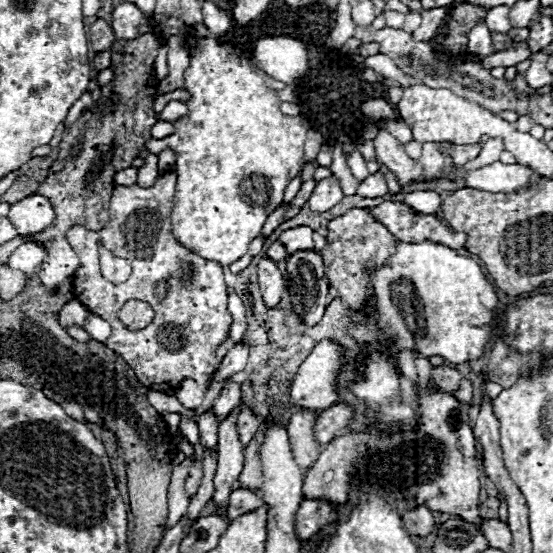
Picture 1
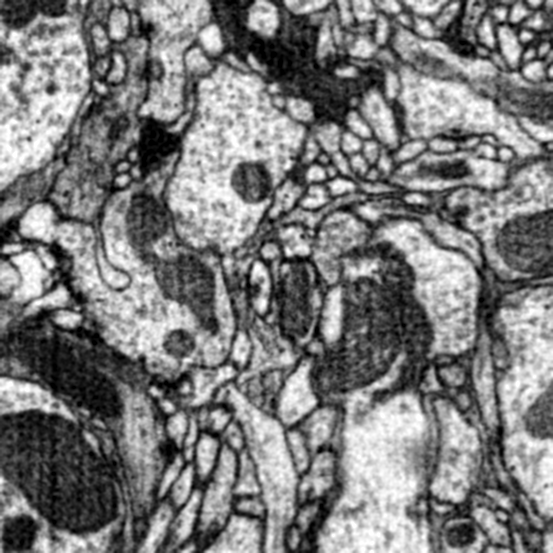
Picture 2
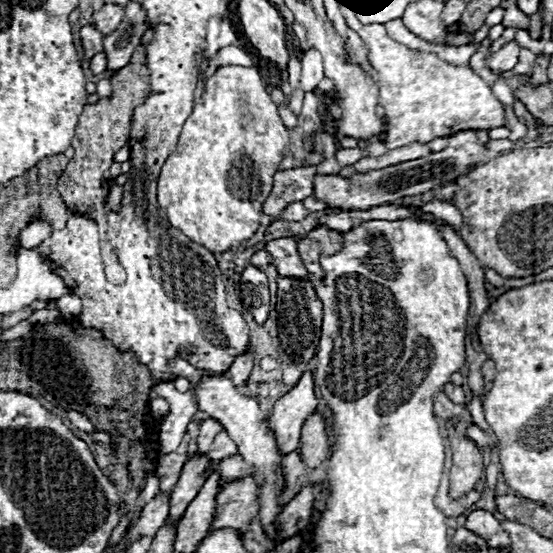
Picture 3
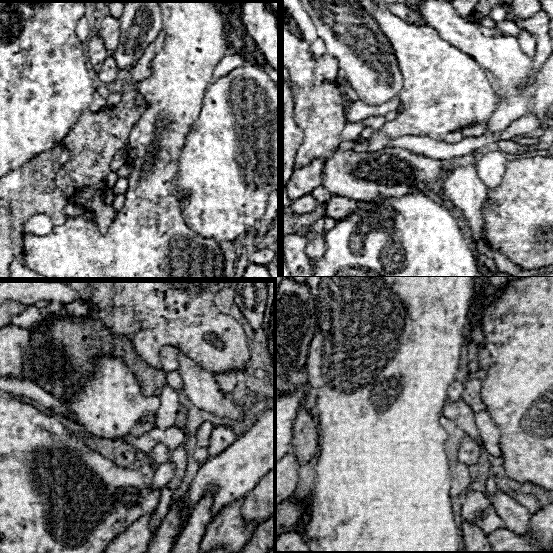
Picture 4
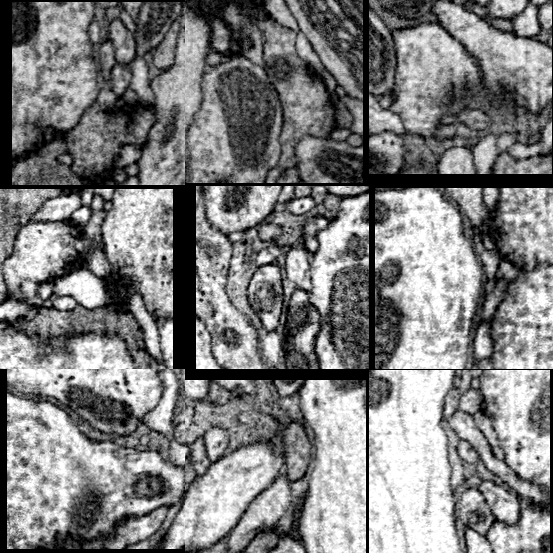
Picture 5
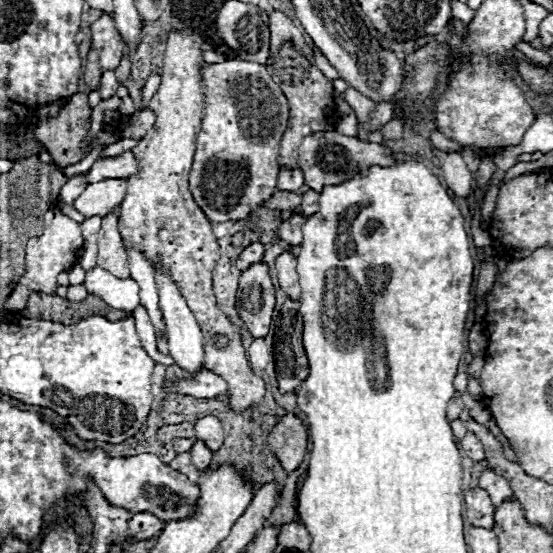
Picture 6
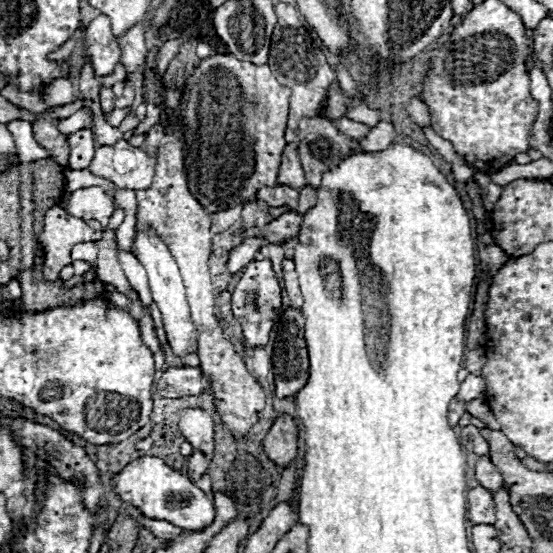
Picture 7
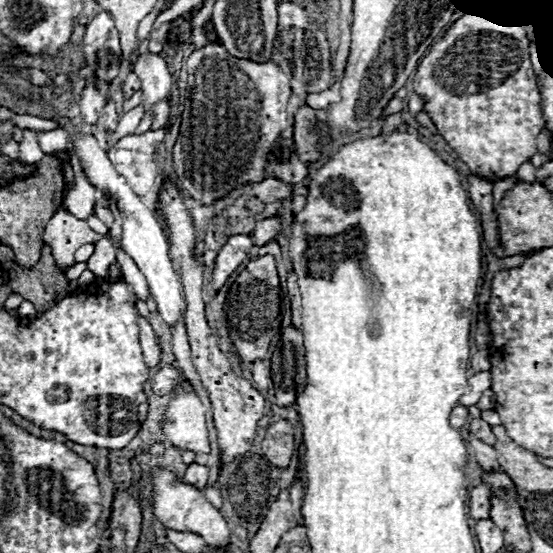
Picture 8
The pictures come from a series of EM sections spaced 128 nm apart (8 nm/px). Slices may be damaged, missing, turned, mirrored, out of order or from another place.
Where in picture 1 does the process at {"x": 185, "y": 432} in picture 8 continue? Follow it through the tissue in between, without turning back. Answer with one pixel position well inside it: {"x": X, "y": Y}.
{"x": 248, "y": 423}

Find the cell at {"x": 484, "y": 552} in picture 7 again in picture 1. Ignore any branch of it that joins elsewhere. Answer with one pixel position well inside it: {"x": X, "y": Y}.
{"x": 459, "y": 544}

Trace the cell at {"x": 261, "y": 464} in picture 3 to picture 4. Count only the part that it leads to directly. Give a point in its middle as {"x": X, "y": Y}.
{"x": 200, "y": 386}

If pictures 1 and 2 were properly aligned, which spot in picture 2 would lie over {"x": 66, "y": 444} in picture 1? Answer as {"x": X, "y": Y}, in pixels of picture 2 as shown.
{"x": 64, "y": 438}

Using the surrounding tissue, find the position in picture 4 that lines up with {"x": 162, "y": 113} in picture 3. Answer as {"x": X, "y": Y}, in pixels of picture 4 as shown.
{"x": 166, "y": 121}

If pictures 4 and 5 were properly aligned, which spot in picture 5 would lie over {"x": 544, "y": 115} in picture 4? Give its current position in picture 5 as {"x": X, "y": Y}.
{"x": 536, "y": 105}

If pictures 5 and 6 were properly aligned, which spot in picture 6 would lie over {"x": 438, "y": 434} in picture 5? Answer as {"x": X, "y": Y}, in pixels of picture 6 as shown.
{"x": 441, "y": 433}

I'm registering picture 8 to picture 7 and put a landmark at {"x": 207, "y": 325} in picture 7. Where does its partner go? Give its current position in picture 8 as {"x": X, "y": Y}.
{"x": 205, "y": 328}

